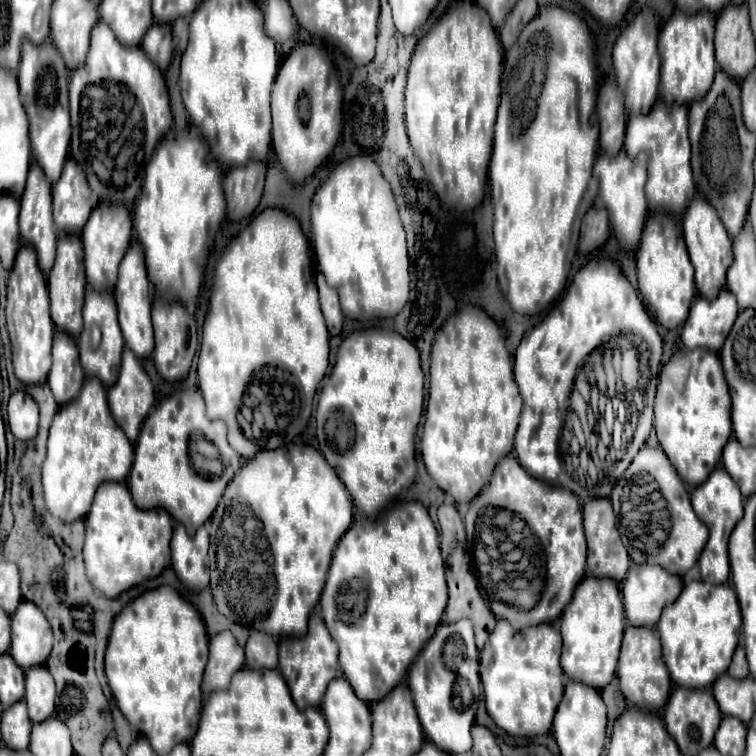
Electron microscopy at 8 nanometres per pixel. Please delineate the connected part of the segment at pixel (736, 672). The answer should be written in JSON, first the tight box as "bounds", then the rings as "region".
{"bounds":[728,645,748,677],"region":[[[742,645],[736,649],[734,657],[732,657],[732,663],[728,667],[728,673],[732,673],[732,677],[748,677],[748,661],[746,661],[746,655],[744,655],[744,649]]]}

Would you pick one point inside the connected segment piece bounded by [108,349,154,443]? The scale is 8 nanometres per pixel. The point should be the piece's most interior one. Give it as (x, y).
(130, 398)

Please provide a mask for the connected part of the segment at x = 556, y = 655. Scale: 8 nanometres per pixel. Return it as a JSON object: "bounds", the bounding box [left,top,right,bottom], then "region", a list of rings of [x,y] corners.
{"bounds":[480,619,564,737],"region":[[[500,619],[496,629],[490,633],[488,643],[480,651],[480,679],[484,689],[486,711],[494,719],[494,723],[512,737],[536,737],[546,735],[552,729],[552,719],[558,709],[560,697],[564,693],[564,673],[560,667],[560,649],[562,637],[560,631],[552,625],[536,625],[526,627],[516,633],[510,631],[510,623]]]}

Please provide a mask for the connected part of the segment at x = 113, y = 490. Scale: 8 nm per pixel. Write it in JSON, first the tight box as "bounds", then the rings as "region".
{"bounds":[84,483,173,599],"region":[[[102,483],[84,523],[86,577],[92,587],[108,599],[118,599],[130,587],[158,577],[170,565],[173,533],[170,515],[160,507],[140,511],[132,501],[126,483]]]}

